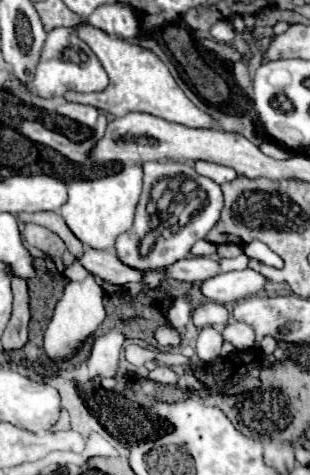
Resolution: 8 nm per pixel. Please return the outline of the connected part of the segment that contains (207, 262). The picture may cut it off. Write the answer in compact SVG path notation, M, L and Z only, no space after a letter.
M188 256L184 260L178 260L164 270L158 270L164 274L164 278L172 280L182 280L182 282L202 282L210 276L216 276L220 272L220 266L214 258L198 258L198 256Z

